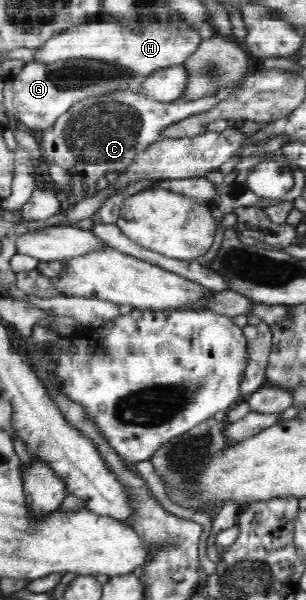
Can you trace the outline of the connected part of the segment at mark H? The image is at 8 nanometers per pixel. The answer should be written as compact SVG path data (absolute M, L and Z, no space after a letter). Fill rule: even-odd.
M100 16L98 19L87 21L48 38L46 43L36 48L34 62L40 63L40 65L51 65L52 62L82 59L114 65L132 73L134 77L146 78L158 70L186 63L186 60L196 53L197 47L202 42L203 39L200 37L198 29L195 26L191 27L186 22L178 25L158 22L152 26L146 26L146 28L125 28L118 21L114 22L110 16Z

